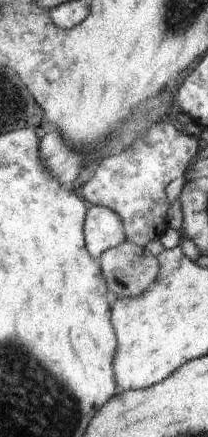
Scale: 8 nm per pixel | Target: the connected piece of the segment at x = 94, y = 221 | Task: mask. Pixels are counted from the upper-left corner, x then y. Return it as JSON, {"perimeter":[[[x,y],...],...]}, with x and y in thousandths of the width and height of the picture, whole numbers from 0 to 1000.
{"perimeter":[[[428,469],[404,506],[404,554],[438,588],[611,551],[582,499],[505,471]]]}

